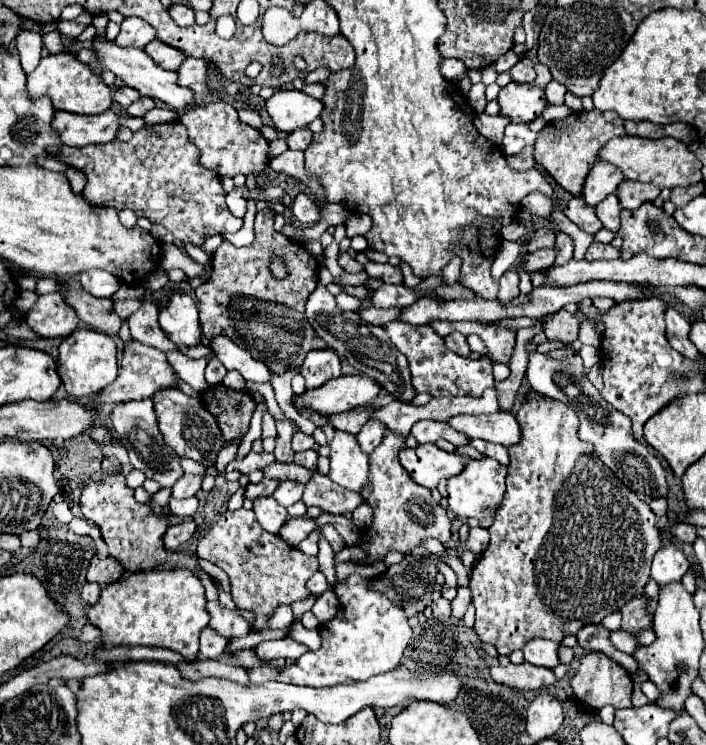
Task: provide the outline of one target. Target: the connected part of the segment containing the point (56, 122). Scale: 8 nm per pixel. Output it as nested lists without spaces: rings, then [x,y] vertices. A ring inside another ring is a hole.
[[[56,111],[52,119],[52,131],[56,131],[60,141],[70,147],[114,141],[118,127],[118,115],[114,111],[92,116]]]

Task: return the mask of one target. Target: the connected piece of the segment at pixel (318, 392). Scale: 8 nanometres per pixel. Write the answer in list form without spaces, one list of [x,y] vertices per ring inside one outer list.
[[[340,375],[326,385],[294,397],[294,407],[308,407],[320,415],[344,413],[368,405],[380,393],[380,385],[368,375]]]

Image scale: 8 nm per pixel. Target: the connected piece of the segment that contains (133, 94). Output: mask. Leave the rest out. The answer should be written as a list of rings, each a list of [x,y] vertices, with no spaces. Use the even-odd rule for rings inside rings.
[[[122,87],[122,89],[118,89],[118,91],[114,93],[114,99],[116,99],[122,107],[128,107],[130,103],[134,103],[134,101],[138,101],[138,99],[140,99],[140,93],[138,93],[136,89]]]

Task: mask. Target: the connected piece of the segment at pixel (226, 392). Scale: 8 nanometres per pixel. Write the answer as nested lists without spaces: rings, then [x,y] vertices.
[[[212,385],[202,393],[202,401],[204,407],[216,417],[224,445],[234,439],[242,439],[246,435],[252,413],[256,409],[256,401],[248,391]]]

